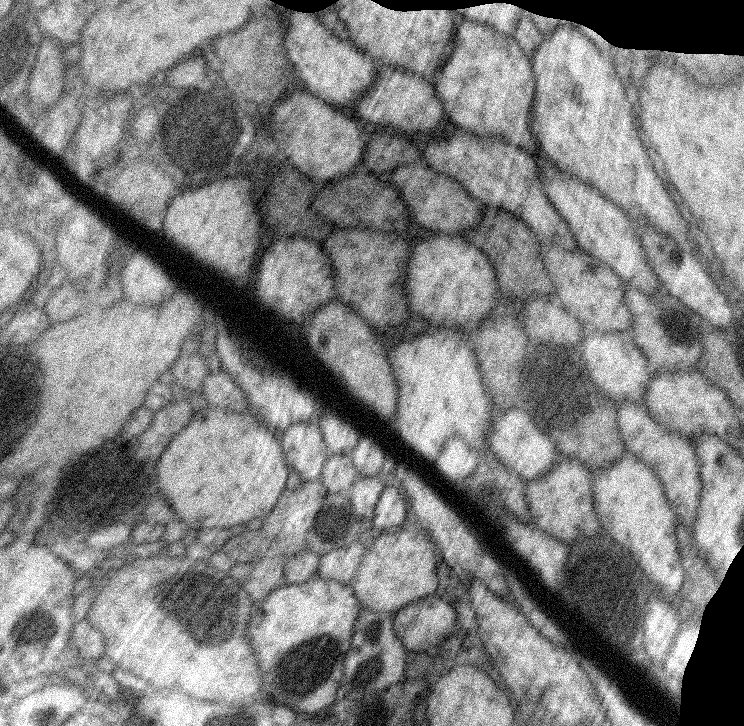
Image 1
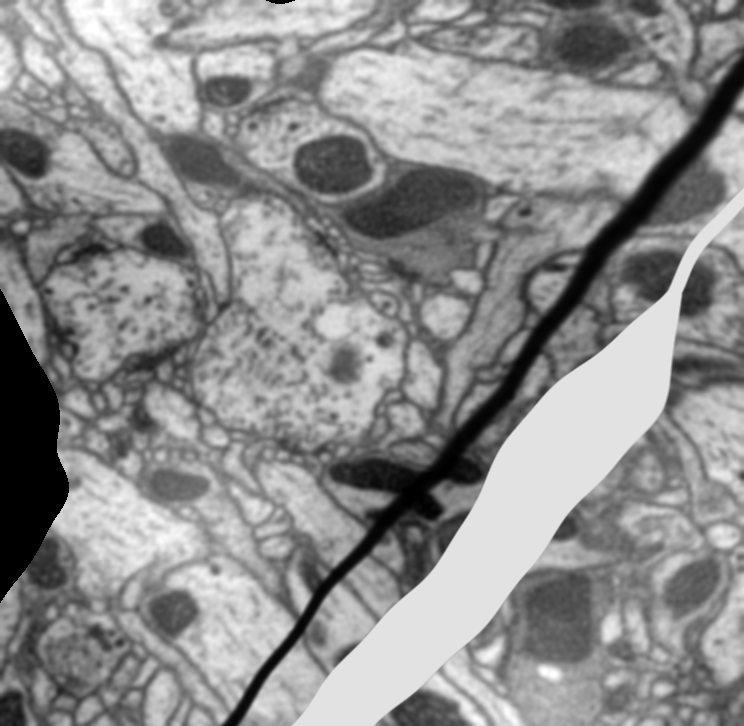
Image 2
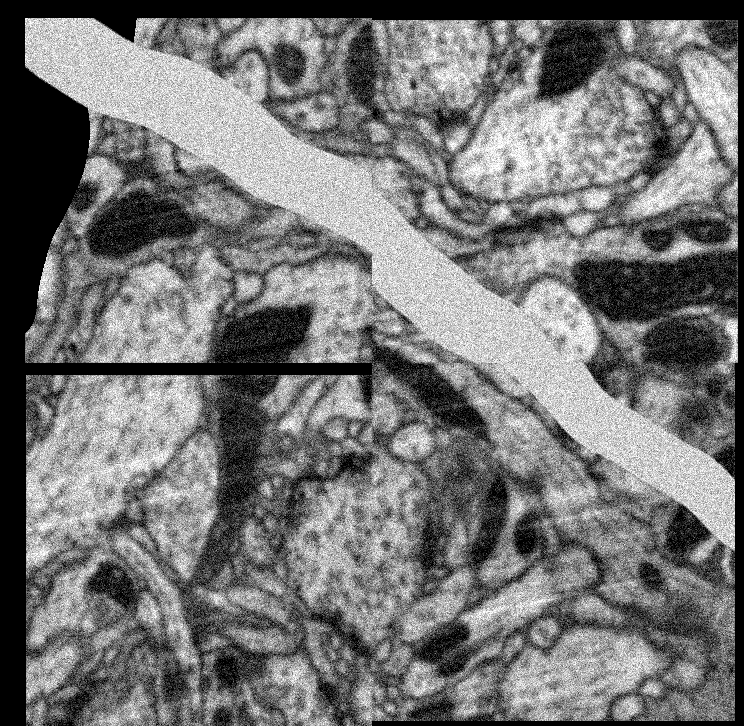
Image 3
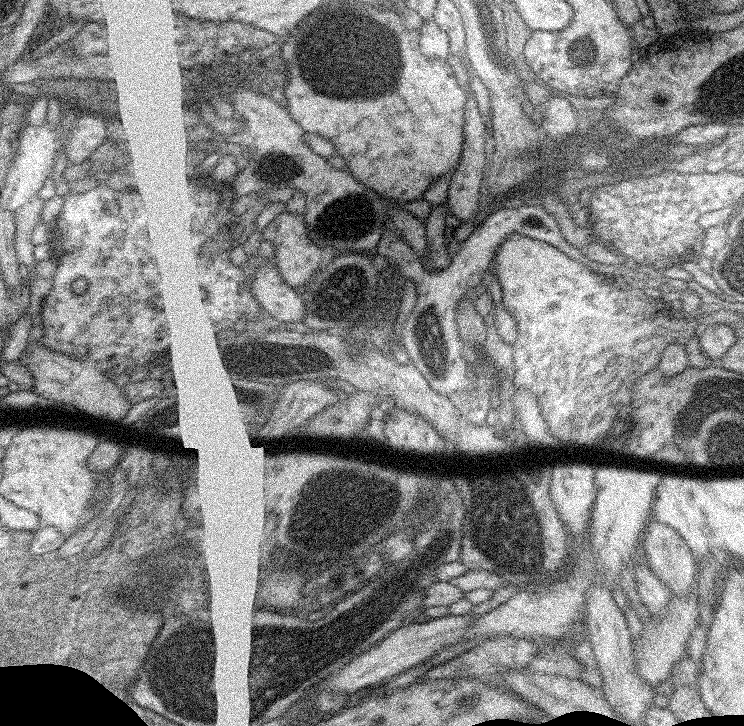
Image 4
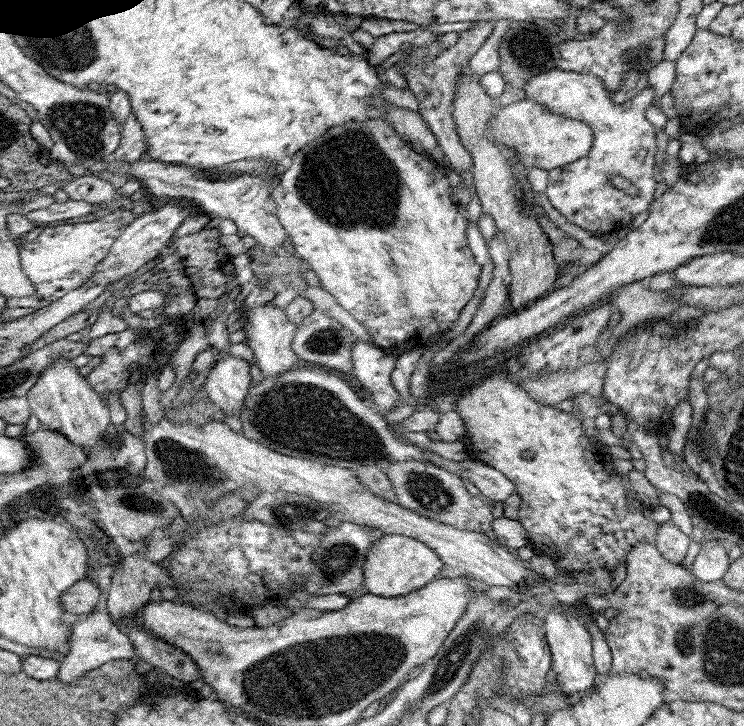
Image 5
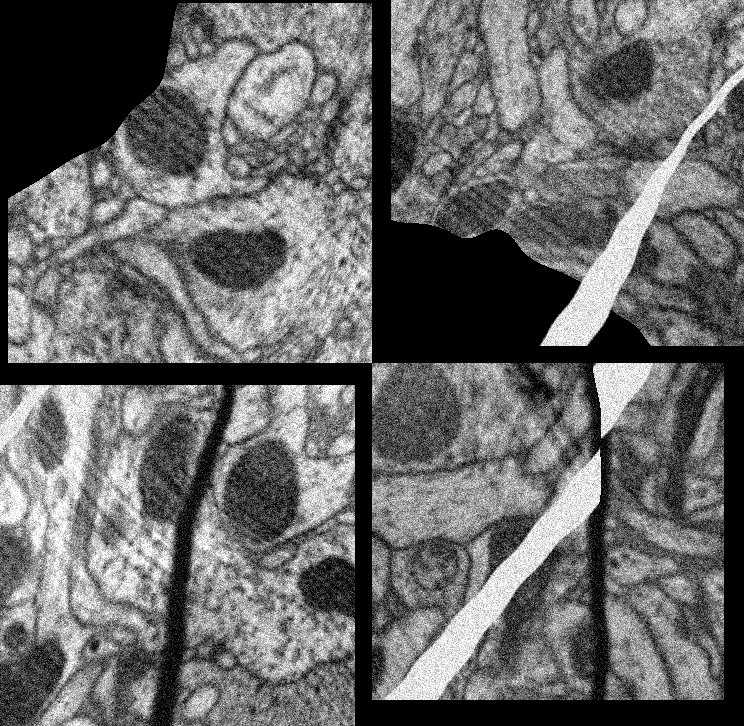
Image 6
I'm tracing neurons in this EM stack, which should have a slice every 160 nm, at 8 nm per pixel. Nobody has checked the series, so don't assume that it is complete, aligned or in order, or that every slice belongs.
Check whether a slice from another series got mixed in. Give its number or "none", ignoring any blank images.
1

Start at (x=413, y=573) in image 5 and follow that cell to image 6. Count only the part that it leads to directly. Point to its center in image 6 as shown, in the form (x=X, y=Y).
(x=237, y=414)

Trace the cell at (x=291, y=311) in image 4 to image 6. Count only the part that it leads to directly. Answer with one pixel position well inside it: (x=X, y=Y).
(x=7, y=502)

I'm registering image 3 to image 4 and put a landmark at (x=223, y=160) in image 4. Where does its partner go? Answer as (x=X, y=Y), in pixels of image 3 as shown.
(x=297, y=493)

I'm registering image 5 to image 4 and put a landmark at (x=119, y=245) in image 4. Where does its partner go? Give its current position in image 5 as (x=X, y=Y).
(x=162, y=323)

